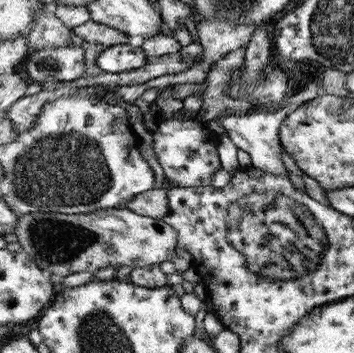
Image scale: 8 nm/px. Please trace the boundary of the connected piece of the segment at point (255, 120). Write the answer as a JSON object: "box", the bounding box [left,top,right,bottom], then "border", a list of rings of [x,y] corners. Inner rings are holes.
{"box":[220,79,326,176],"border":[[[320,79],[314,80],[314,82],[306,86],[304,91],[300,91],[300,95],[292,95],[292,99],[286,99],[286,103],[282,103],[282,109],[278,107],[278,109],[274,111],[272,107],[256,108],[248,115],[226,115],[220,117],[222,120],[221,124],[225,128],[225,134],[232,140],[234,145],[250,154],[252,167],[270,171],[272,174],[276,174],[276,176],[289,176],[282,160],[283,147],[277,140],[282,120],[284,120],[284,117],[291,111],[298,109],[302,103],[307,103],[306,101],[308,101],[308,99],[314,99],[324,94],[326,94],[326,90],[324,90],[322,81]]]}

